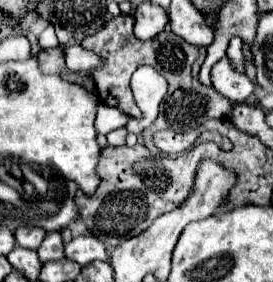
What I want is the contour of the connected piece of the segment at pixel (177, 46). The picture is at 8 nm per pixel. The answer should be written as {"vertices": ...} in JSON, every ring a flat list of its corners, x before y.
{"vertices":[[117,16,109,24,105,24,103,30,85,38,81,42,81,46,107,60,93,74,93,80,95,80,101,102,107,104,107,106,115,106,115,108,119,108,121,112,125,112,133,118,139,118,141,114,139,114,139,108,137,108,137,104,133,100,133,94,131,94,131,88,129,88,131,74,139,66,147,64,147,66,153,66,159,74,163,74,167,78,169,100,161,102,157,120,141,132,141,136,145,140,145,146,149,148,151,154,159,154,159,150,153,146,153,140,151,140,157,130,175,130,175,132,185,134,185,132,191,132,191,130,199,128,201,124,205,124,211,118,231,116,233,104,225,96,219,96,219,92,215,92,215,88,199,82,199,68,201,68,201,64,205,60,205,54,207,54,205,48,191,46,185,40,179,40,179,36,175,36,169,28,163,30,157,38,141,42,133,34,133,18,131,16]]}

